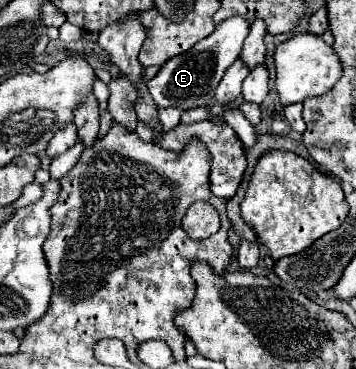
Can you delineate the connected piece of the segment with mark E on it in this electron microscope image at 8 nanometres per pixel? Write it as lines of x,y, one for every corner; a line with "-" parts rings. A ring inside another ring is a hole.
229,17
221,21
209,37
195,43
187,53
167,61
167,65
163,65
159,73
147,83
147,89
155,105
157,107
175,105
185,111
211,101
215,95
215,87
223,79
225,69
239,57
247,35
249,35
249,21
245,17

